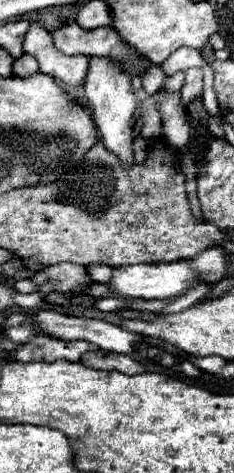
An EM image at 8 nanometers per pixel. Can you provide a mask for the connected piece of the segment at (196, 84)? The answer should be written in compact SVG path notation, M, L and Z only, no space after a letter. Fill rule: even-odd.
M188 70L186 84L182 86L182 104L188 106L194 98L202 96L202 70Z

